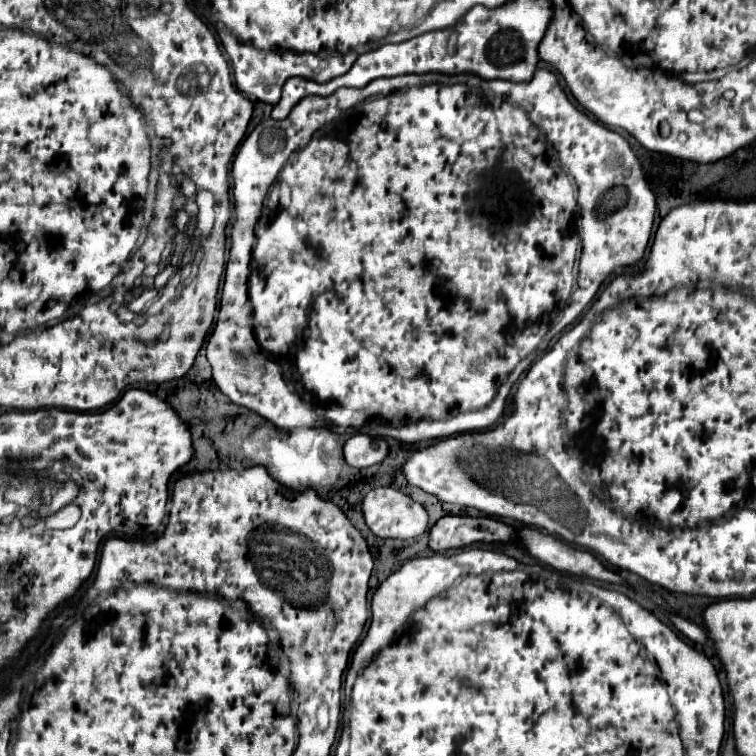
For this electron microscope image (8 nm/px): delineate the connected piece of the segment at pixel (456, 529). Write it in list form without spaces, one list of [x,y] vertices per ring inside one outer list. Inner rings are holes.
[[[442,517],[438,519],[428,535],[428,547],[432,551],[466,547],[472,543],[512,541],[514,527],[494,521],[490,517]]]

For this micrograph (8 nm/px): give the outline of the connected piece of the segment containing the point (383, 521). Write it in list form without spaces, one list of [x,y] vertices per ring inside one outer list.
[[[378,487],[366,493],[366,497],[362,499],[362,513],[370,531],[382,539],[412,539],[422,535],[428,527],[428,513],[424,511],[424,507],[392,487]]]

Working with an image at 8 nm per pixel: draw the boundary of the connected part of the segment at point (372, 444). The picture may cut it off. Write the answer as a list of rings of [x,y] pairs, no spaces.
[[[354,435],[344,445],[344,459],[350,467],[364,469],[380,463],[388,455],[388,445],[382,437]]]

